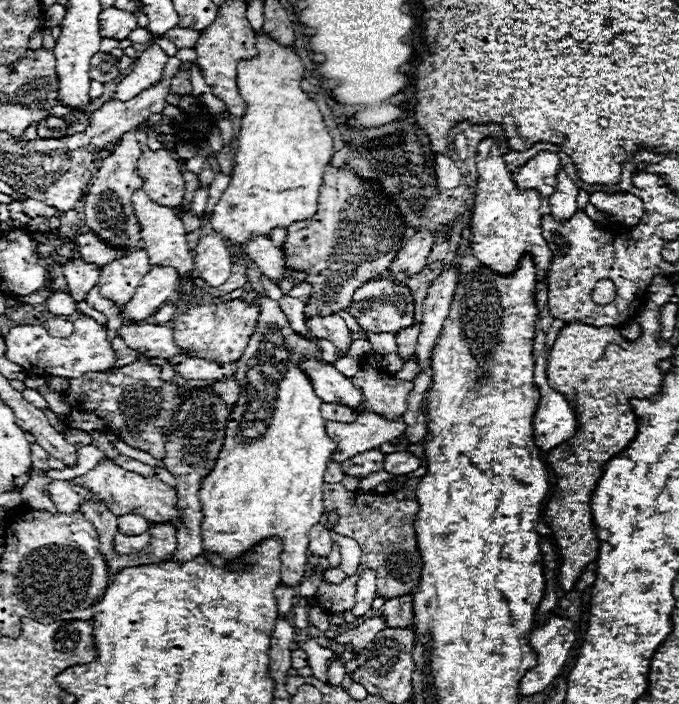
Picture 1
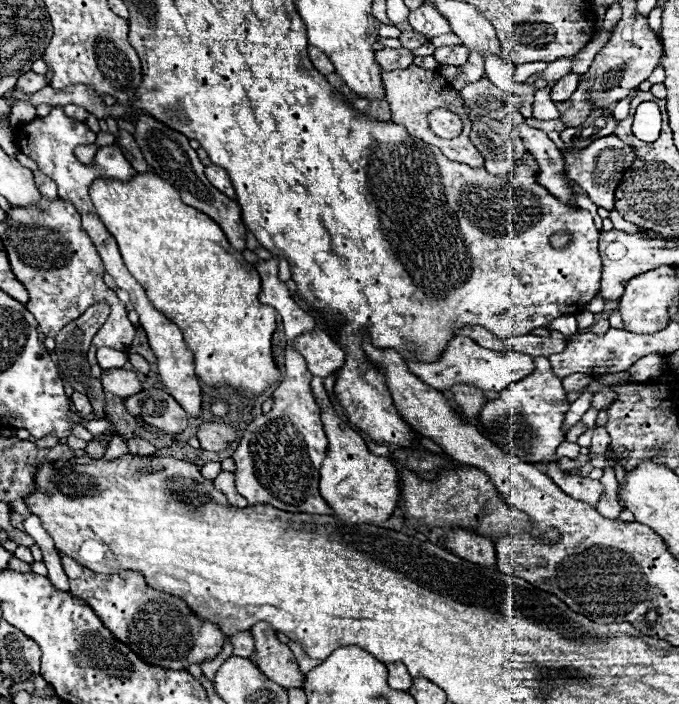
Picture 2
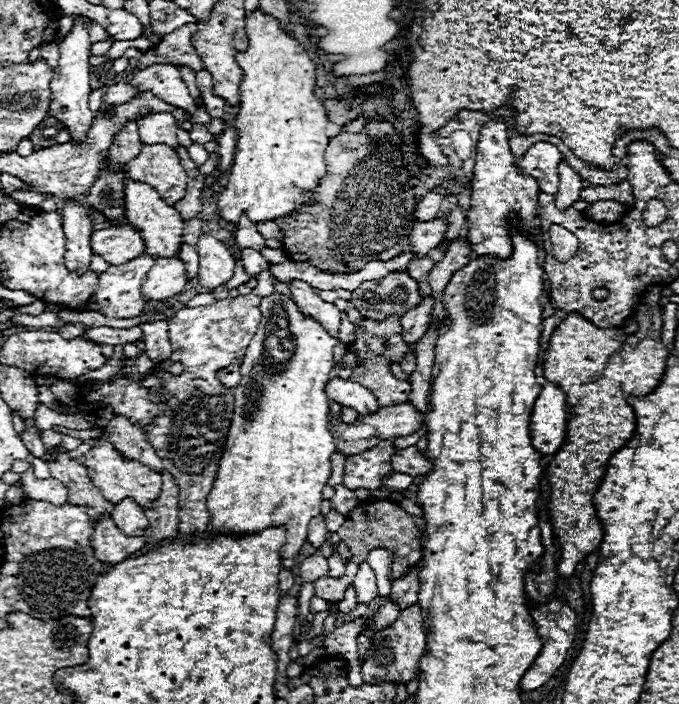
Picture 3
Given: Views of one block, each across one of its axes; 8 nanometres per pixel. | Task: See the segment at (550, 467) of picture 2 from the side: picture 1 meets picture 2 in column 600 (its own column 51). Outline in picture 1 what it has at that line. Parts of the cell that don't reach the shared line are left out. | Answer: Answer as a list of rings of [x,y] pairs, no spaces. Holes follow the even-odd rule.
[[[54,480],[48,486],[48,494],[54,498],[54,504],[58,506],[58,512],[72,514],[80,512],[80,502],[82,500],[96,500],[96,494],[88,486],[72,486],[64,480]]]

